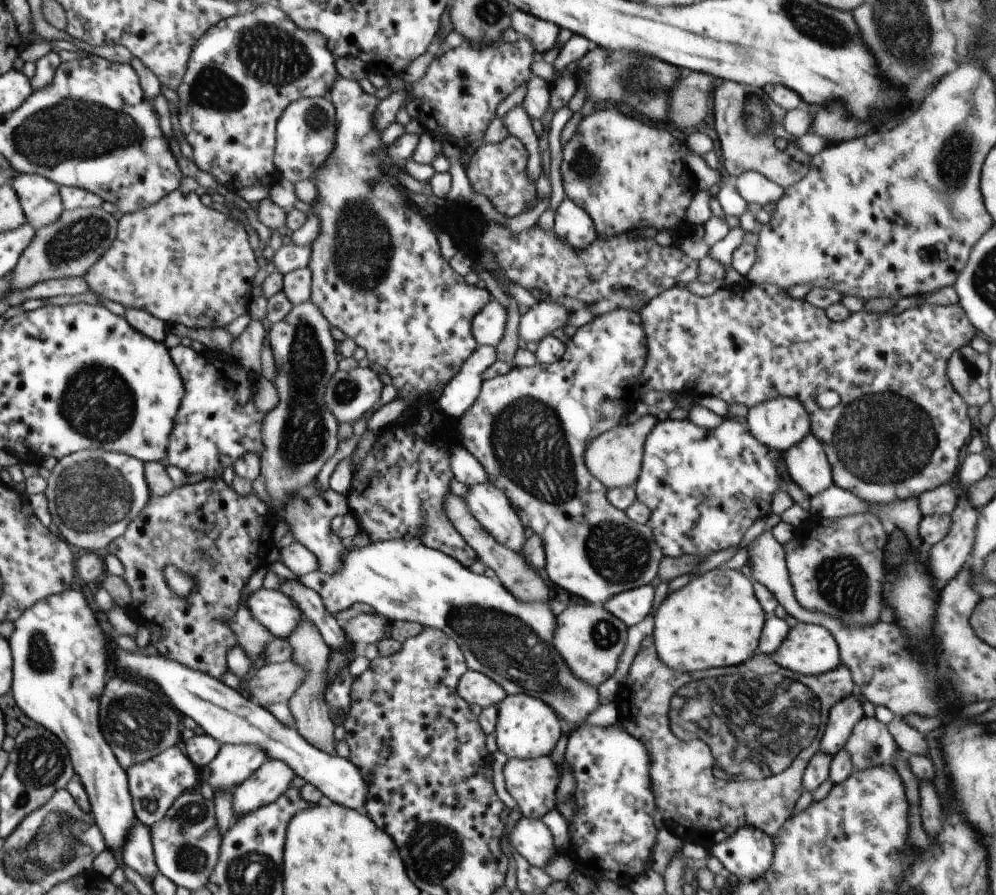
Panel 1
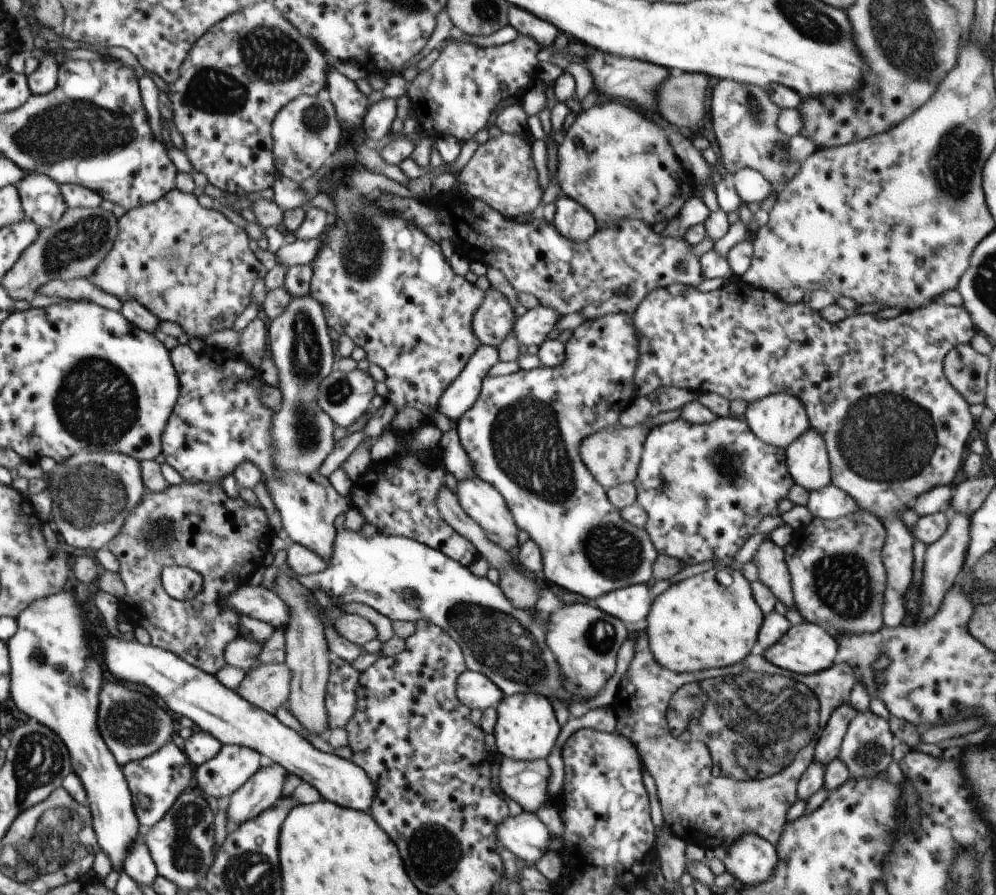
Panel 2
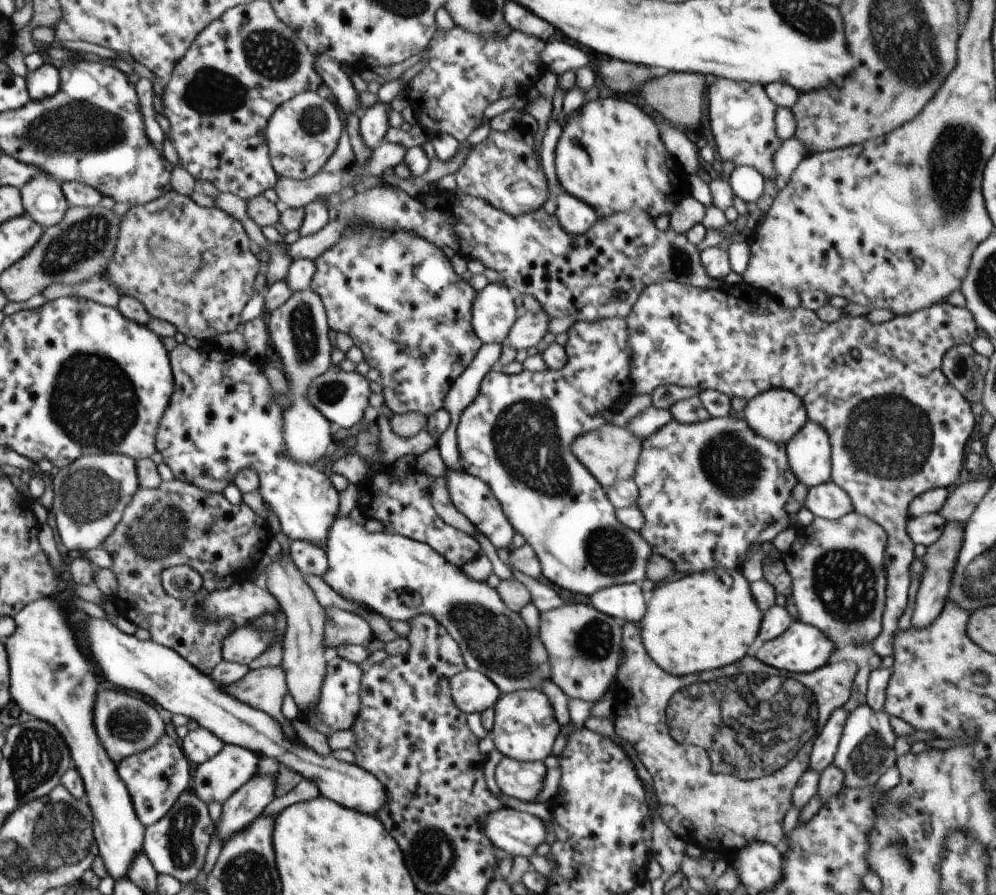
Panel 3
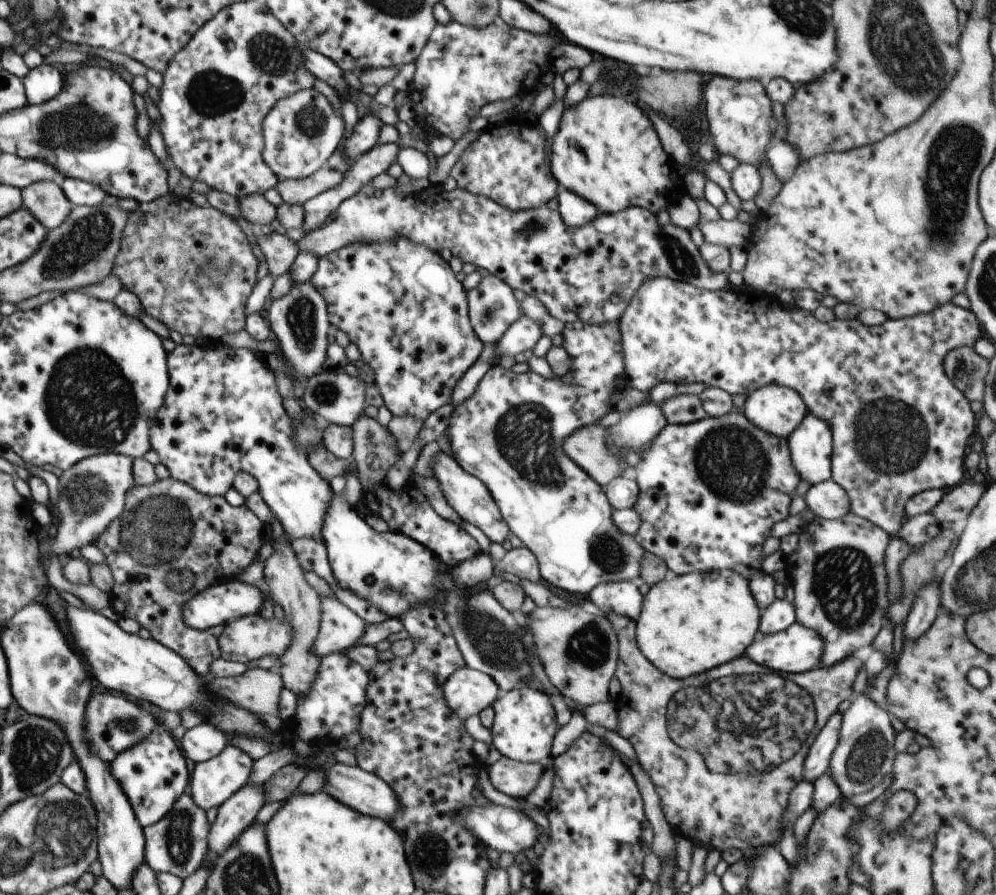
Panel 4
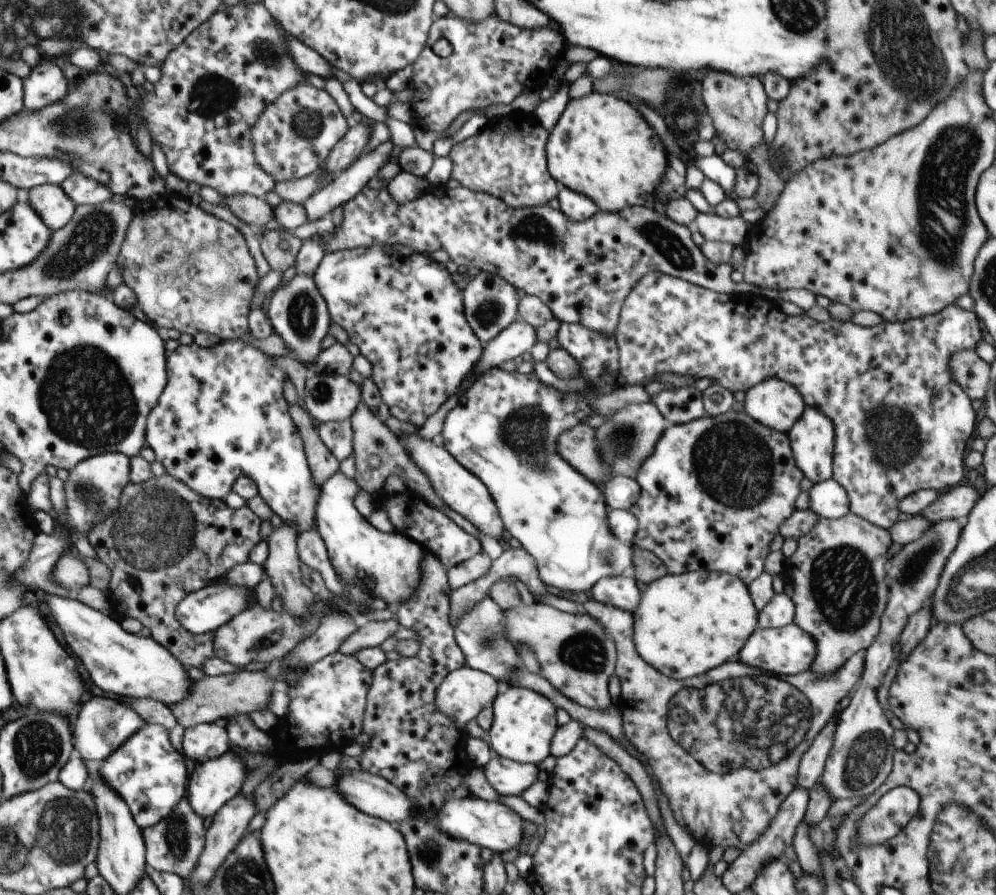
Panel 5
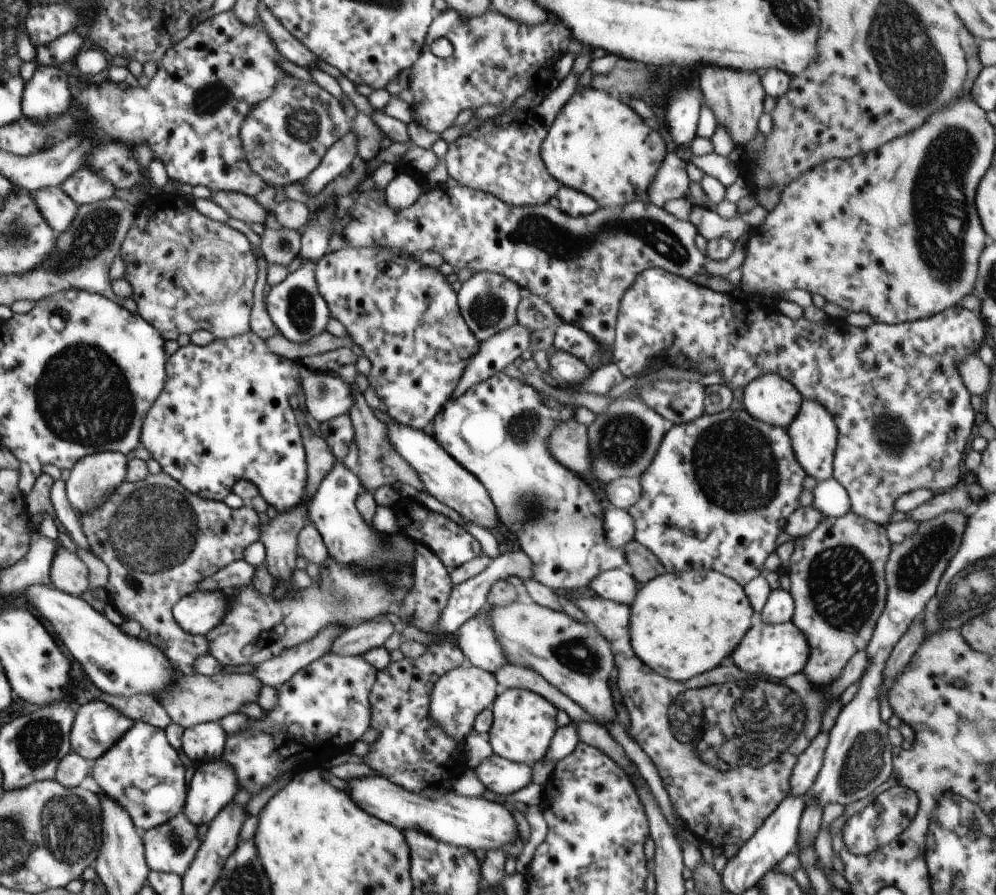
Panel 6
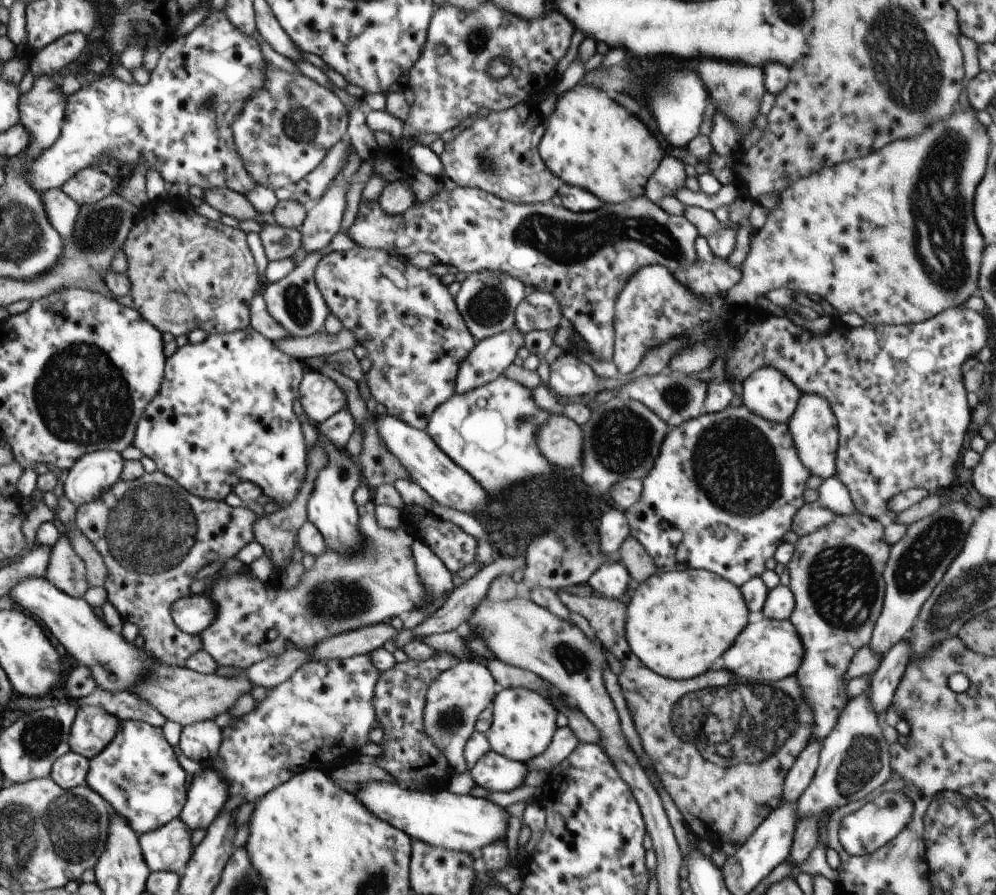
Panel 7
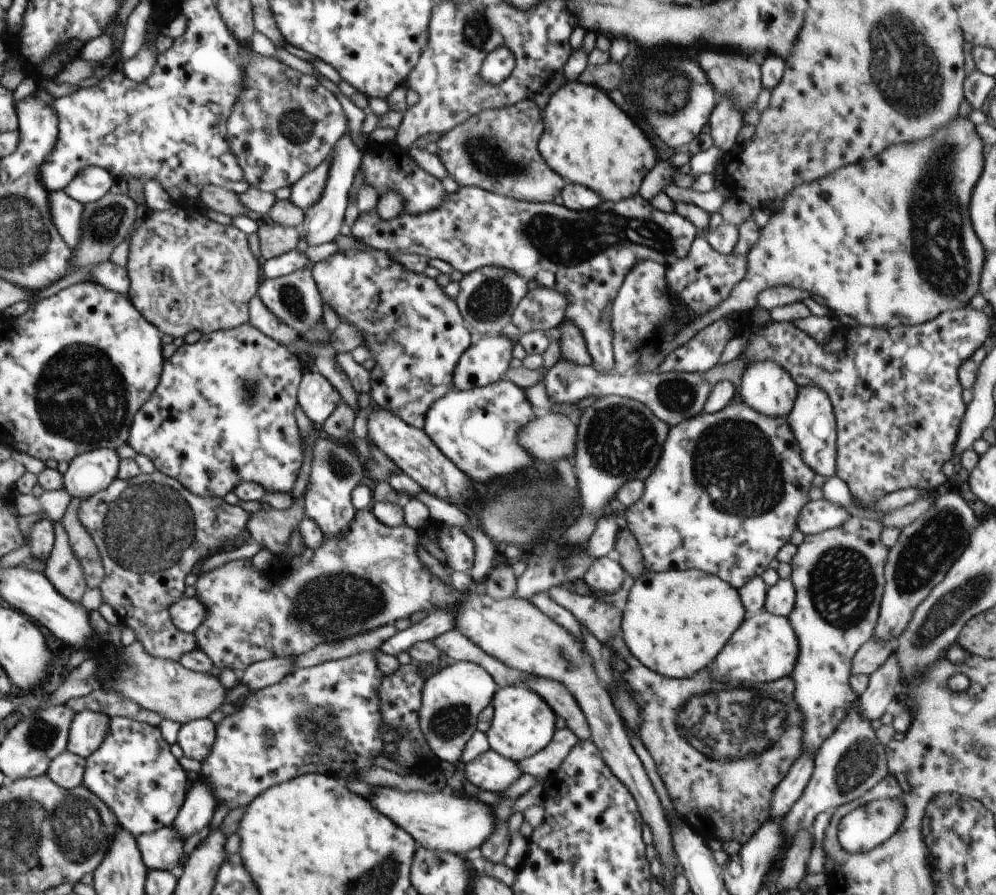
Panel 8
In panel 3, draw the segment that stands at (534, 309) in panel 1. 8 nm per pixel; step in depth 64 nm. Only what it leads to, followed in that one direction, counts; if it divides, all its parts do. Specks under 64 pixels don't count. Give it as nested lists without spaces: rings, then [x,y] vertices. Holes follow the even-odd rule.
[[[544,309],[539,313],[525,311],[509,330],[506,343],[510,343],[517,351],[536,347],[549,331],[549,318],[552,317]]]

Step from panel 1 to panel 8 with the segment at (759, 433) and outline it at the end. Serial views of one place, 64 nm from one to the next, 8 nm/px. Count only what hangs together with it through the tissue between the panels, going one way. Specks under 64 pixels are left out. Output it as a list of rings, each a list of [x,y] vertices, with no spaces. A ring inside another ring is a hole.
[[[775,362],[752,363],[745,368],[740,386],[743,402],[767,417],[786,418],[793,409],[799,386]]]

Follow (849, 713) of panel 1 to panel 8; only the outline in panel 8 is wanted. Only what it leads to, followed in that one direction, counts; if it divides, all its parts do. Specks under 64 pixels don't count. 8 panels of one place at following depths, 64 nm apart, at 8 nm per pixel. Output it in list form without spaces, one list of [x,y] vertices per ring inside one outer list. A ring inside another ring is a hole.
[[[802,751],[789,768],[784,780],[778,784],[771,798],[771,818],[779,821],[796,804],[812,778],[815,767],[815,754]]]

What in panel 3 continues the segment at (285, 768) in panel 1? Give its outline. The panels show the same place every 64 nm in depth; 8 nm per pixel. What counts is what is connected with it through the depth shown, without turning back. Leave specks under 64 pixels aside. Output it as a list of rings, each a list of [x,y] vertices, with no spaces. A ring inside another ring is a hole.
[[[256,773],[232,796],[226,799],[218,823],[218,832],[224,842],[262,815],[262,812],[274,800],[277,788],[276,775]]]

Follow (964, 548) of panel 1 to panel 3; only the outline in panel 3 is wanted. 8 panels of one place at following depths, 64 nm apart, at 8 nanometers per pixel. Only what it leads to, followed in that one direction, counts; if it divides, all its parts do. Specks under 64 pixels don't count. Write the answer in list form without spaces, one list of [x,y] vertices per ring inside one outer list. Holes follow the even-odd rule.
[[[948,521],[945,524],[943,533],[940,538],[927,547],[924,555],[924,576],[922,576],[922,584],[918,590],[918,598],[916,598],[916,610],[912,615],[911,626],[914,628],[924,628],[932,624],[932,621],[940,614],[940,610],[944,608],[945,602],[949,596],[949,590],[952,582],[952,574],[954,574],[955,566],[963,545],[964,529],[962,522]]]

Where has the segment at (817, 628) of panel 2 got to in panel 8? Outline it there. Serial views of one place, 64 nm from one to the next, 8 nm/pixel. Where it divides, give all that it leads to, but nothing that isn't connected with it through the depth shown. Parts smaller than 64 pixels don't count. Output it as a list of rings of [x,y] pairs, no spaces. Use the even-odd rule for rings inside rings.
[[[763,608],[741,624],[707,671],[718,682],[725,678],[725,682],[761,687],[790,675],[796,666],[798,653],[798,639],[790,621]]]

